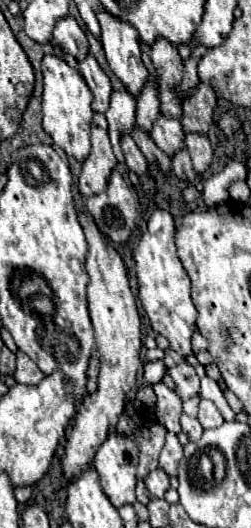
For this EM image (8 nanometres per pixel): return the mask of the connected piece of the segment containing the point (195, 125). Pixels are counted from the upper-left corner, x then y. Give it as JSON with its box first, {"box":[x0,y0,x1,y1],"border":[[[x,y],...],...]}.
{"box":[181,83,217,135],"border":[[[197,83],[195,91],[183,101],[183,117],[181,125],[185,133],[199,133],[207,135],[211,123],[213,123],[213,111],[217,107],[217,95],[215,89],[207,83]]]}

